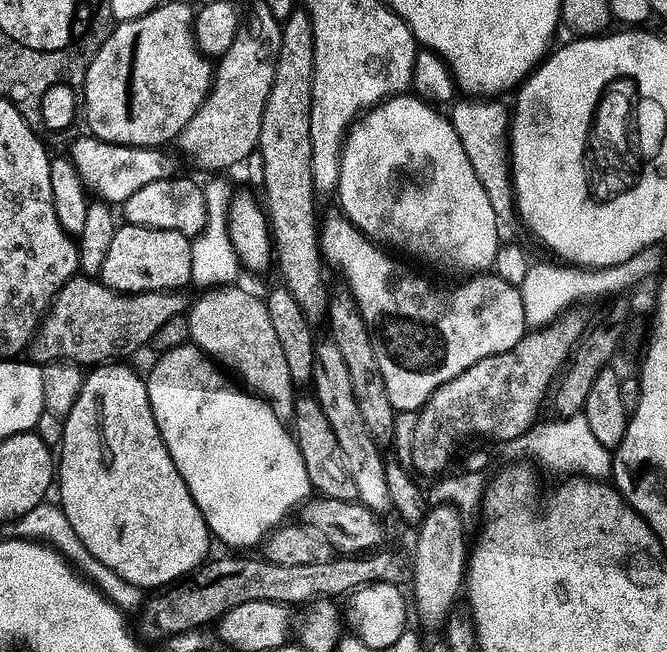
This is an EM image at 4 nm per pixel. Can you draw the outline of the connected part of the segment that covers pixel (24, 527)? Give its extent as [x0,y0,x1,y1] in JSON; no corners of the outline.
[2,502,143,612]

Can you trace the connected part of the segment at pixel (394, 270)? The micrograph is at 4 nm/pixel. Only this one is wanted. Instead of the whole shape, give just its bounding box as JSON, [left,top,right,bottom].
[320,215,530,413]

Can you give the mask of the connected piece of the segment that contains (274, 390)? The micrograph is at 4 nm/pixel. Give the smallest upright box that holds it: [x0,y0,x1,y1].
[186,286,298,418]

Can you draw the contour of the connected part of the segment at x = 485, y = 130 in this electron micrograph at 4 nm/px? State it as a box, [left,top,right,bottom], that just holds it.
[450,99,515,224]

